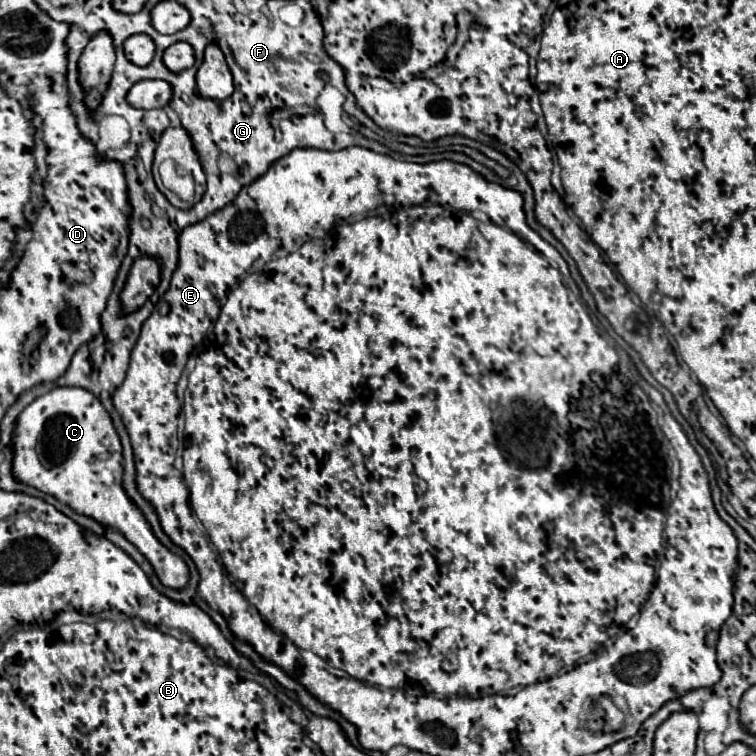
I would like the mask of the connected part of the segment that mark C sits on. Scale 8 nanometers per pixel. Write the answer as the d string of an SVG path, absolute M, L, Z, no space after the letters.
M54 388L52 392L36 398L32 404L28 404L20 416L16 418L16 428L12 436L12 472L16 480L22 484L28 484L44 494L56 496L60 502L68 504L74 512L80 512L82 516L100 520L100 524L108 528L116 528L126 540L130 540L152 564L156 576L160 582L168 588L184 588L188 582L188 566L180 556L174 556L168 548L164 548L156 536L152 534L152 528L148 520L142 516L142 512L136 508L136 504L130 502L122 488L122 446L120 438L112 426L112 420L100 400L84 390L84 388Z

